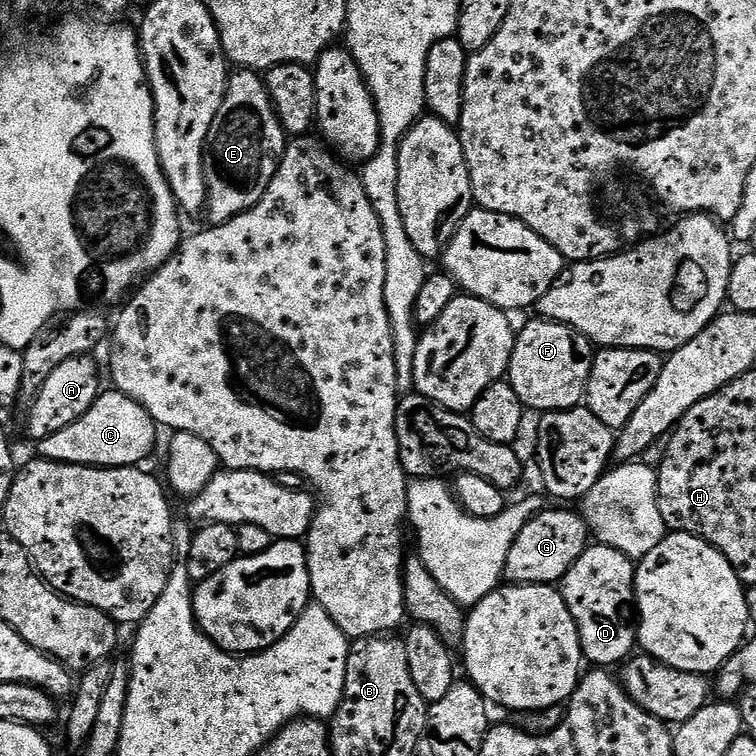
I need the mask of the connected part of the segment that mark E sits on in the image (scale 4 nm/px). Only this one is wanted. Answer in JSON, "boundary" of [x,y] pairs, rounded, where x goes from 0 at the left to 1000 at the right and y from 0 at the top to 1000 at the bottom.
{"boundary":[[[332,93],[308,94],[270,194],[274,295],[298,296],[335,275],[347,257],[352,257],[352,246],[357,246],[368,225],[377,194],[378,176],[365,153],[354,115],[349,112],[349,101]]]}

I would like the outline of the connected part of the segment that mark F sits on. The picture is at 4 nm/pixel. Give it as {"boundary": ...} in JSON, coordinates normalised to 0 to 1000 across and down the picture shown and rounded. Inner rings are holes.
{"boundary":[[[708,421],[683,440],[680,468],[669,493],[671,507],[693,533],[694,541],[722,545],[746,545],[763,538],[774,528],[783,488],[786,456],[769,439],[731,423]]]}

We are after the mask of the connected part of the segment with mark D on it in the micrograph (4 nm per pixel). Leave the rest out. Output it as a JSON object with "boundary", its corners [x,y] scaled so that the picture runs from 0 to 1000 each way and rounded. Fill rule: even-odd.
{"boundary":[[[784,718],[746,761],[743,782],[765,828],[767,860],[776,877],[779,873],[783,881],[819,880],[837,866],[844,852],[844,825],[839,819],[841,754],[828,733],[800,720]]]}

